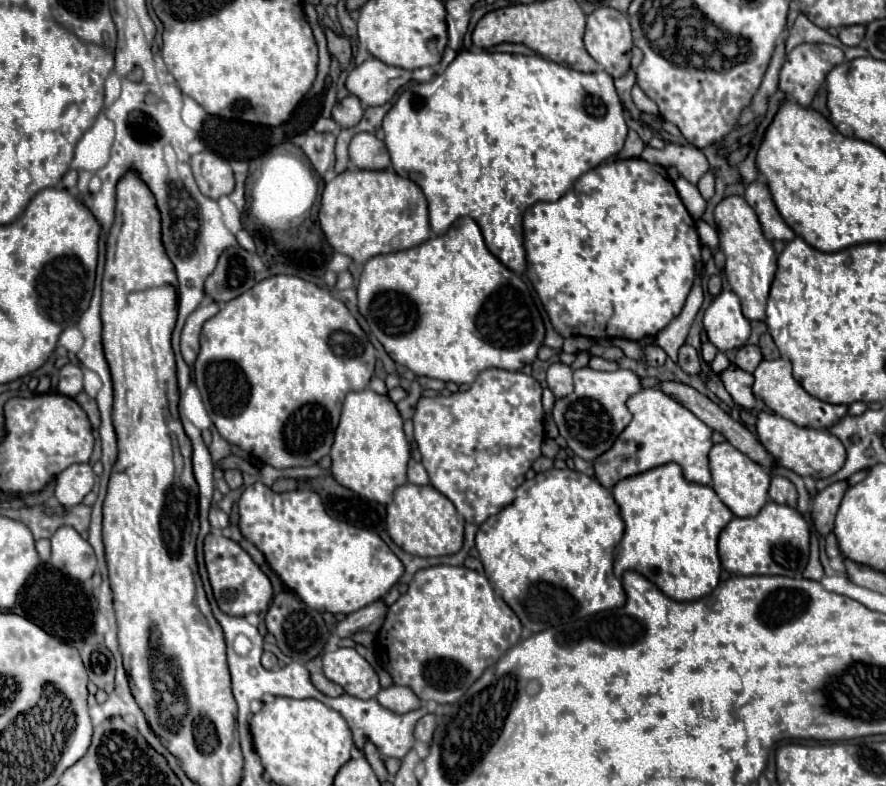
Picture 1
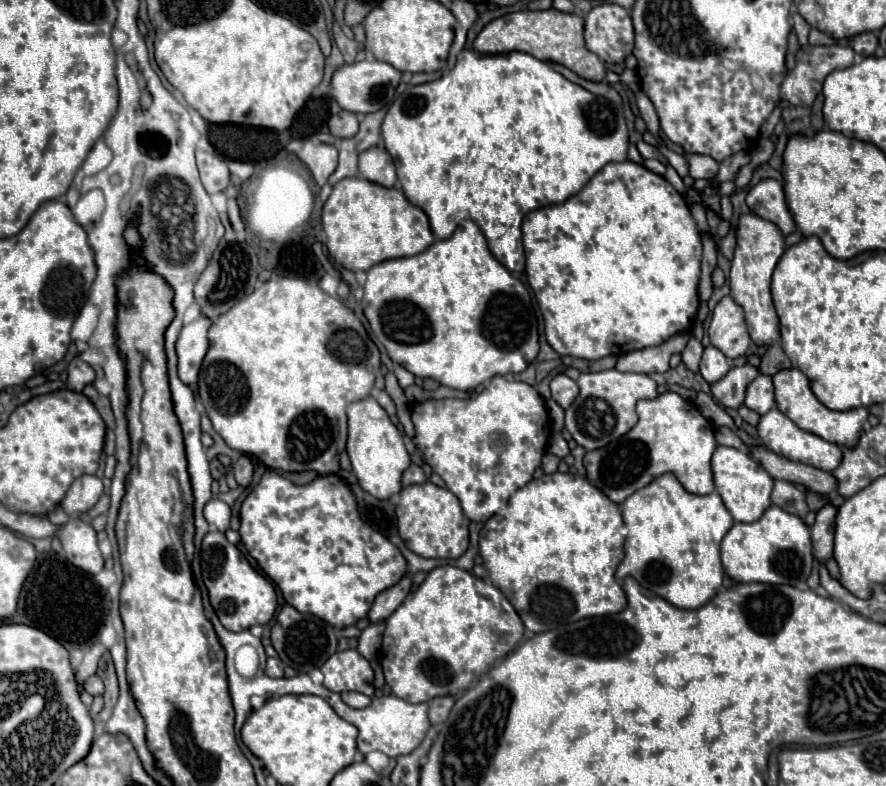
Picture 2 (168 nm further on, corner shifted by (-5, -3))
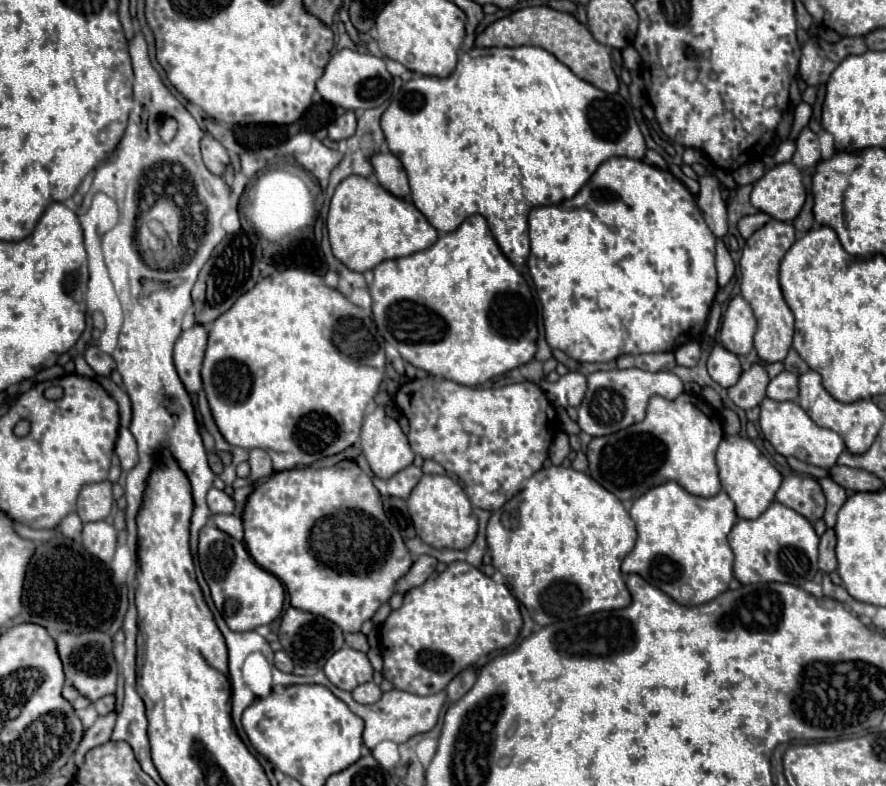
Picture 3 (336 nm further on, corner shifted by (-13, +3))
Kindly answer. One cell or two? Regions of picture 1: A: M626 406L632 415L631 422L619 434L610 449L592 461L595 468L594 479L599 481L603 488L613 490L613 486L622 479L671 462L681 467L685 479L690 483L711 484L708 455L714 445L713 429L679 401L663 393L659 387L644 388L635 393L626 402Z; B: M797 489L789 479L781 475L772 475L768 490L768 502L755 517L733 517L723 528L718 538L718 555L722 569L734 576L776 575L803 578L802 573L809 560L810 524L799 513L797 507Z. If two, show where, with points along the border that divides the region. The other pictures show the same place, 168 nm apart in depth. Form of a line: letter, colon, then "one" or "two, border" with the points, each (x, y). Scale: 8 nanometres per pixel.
A: one
B: two, border (769, 500), (782, 504), (795, 508)

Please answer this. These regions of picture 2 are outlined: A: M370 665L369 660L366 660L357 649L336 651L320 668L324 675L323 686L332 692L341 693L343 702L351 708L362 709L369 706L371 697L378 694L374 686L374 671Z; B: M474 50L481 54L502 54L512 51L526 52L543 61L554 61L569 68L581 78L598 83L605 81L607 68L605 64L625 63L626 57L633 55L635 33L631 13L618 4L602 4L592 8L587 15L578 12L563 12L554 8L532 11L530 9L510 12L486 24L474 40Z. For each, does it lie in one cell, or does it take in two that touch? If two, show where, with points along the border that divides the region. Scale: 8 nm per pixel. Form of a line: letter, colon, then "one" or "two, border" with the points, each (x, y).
A: two, border (341, 693), (345, 690), (354, 690), (361, 691), (370, 697)
B: two, border (584, 16), (583, 38), (585, 47), (595, 53), (605, 63)

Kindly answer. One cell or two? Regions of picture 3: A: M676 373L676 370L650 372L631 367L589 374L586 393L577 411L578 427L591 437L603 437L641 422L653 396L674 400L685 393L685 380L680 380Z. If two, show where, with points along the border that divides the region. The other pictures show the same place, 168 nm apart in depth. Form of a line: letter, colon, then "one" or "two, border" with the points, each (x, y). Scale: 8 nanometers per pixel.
A: one

